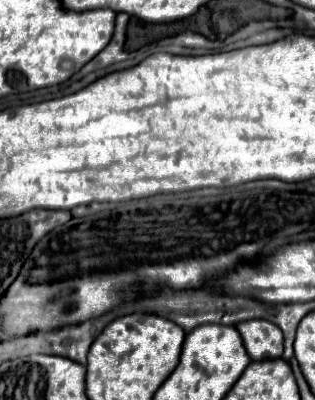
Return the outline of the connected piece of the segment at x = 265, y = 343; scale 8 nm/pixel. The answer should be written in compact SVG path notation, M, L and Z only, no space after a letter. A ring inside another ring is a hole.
M243 321L237 325L237 331L241 333L245 349L253 361L277 359L283 355L283 333L271 321Z

